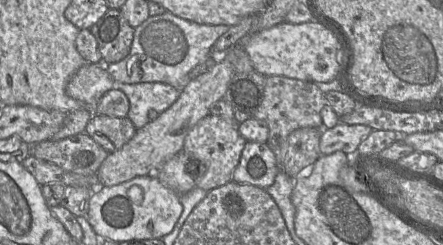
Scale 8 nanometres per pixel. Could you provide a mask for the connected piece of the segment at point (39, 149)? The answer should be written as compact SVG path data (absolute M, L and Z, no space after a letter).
M85 132L58 141L48 139L30 145L31 155L35 158L81 175L96 174L109 155Z

